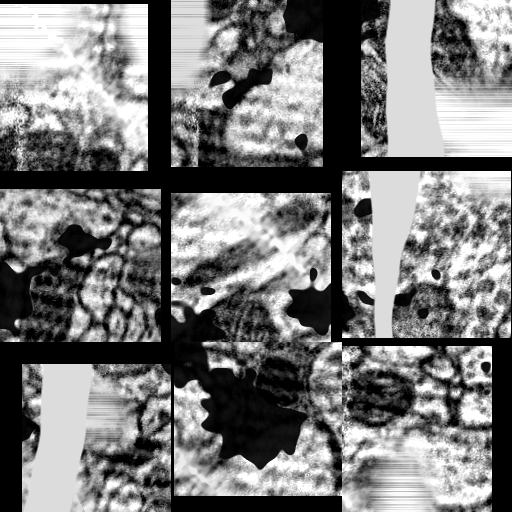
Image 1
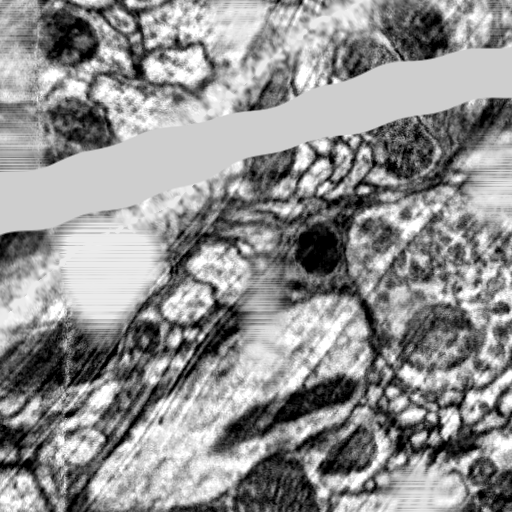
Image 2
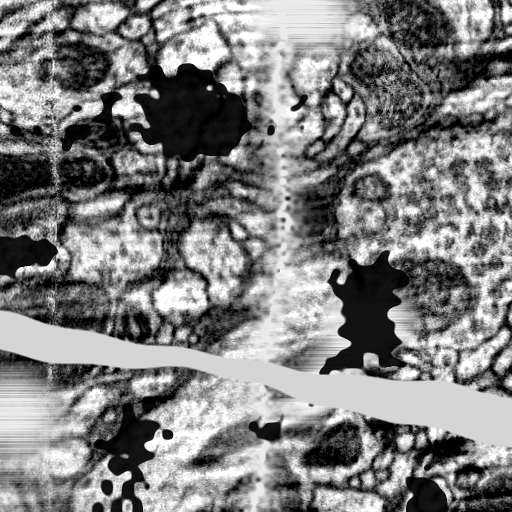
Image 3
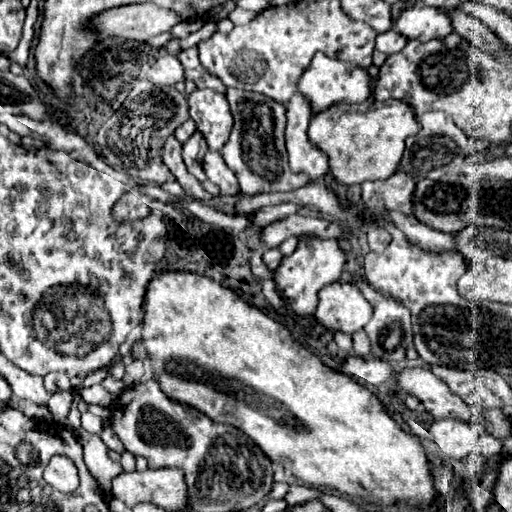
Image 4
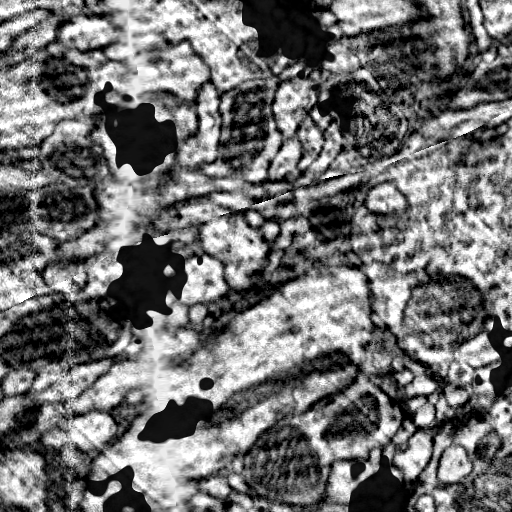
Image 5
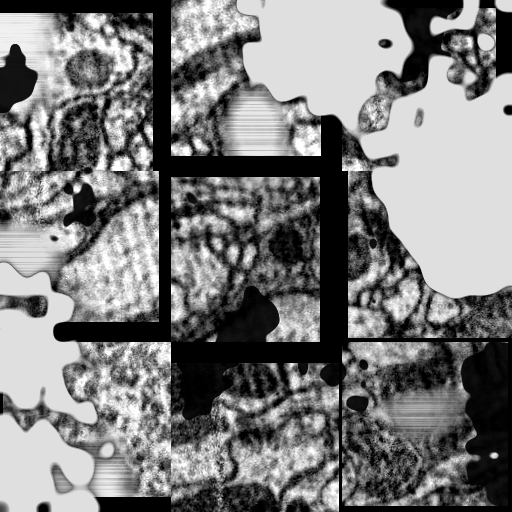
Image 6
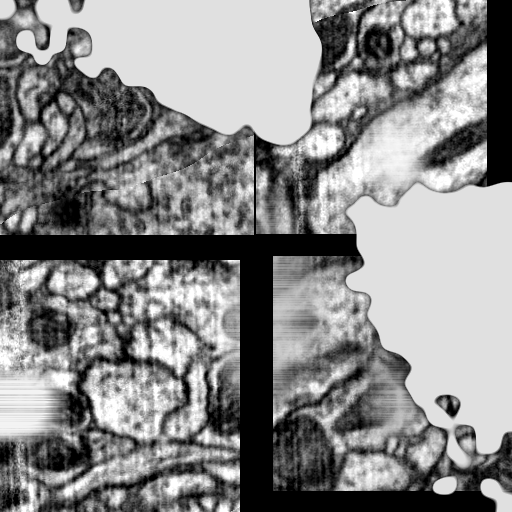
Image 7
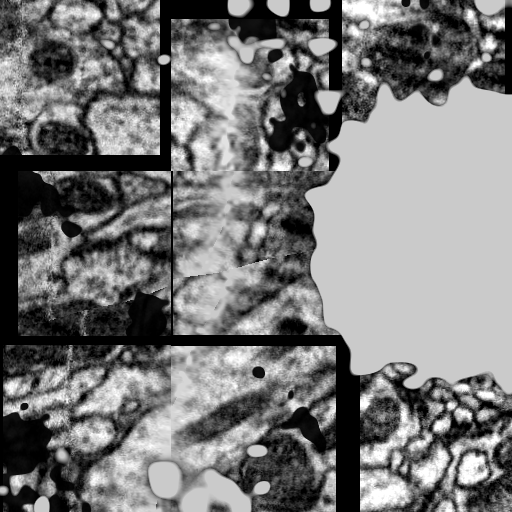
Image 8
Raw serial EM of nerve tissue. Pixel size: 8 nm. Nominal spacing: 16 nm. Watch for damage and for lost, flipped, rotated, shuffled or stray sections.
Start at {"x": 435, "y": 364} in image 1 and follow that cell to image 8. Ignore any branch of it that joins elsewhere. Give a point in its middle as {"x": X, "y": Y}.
{"x": 110, "y": 33}

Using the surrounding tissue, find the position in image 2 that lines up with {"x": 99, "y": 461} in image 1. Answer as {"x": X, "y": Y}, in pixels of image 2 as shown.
{"x": 420, "y": 453}

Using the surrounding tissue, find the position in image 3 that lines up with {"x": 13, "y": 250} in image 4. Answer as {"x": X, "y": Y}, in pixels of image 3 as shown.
{"x": 489, "y": 225}

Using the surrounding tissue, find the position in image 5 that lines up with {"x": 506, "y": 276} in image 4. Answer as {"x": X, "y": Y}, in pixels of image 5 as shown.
{"x": 1, "y": 284}

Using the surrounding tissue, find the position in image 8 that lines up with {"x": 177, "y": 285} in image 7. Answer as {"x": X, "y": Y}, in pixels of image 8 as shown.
{"x": 179, "y": 52}

